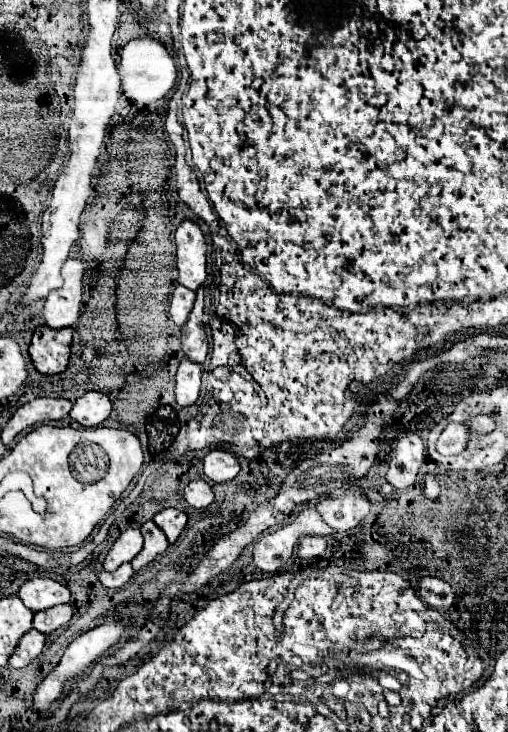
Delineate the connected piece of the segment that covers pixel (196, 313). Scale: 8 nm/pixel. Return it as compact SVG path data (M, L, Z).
M198 289L190 319L182 327L182 351L190 361L194 361L198 365L202 365L206 361L206 353L208 353L208 337L206 337L204 323L202 323L202 297L204 297L204 293L202 293L202 289Z

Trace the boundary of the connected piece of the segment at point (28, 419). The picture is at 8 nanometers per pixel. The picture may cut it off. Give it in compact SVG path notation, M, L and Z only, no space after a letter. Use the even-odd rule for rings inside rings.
M38 397L26 405L22 405L8 425L2 429L2 443L10 445L22 431L30 429L32 425L42 425L48 421L64 419L72 409L72 403L68 399L46 399Z

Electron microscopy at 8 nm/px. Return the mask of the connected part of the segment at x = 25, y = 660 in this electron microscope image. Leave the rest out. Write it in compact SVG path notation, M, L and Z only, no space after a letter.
M30 629L16 645L14 653L10 655L10 661L8 665L14 667L14 669L20 669L20 667L26 667L32 659L36 659L40 655L40 651L44 649L44 641L46 637L42 633L38 633L36 629Z

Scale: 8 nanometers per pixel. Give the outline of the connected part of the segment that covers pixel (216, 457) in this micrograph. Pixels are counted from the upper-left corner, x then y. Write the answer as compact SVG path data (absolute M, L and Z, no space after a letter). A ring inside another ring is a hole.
M214 449L204 457L204 475L210 481L216 481L216 483L232 481L238 473L240 473L240 463L228 451Z

